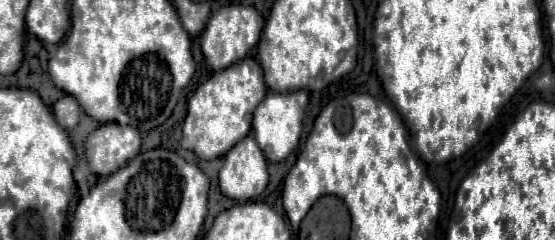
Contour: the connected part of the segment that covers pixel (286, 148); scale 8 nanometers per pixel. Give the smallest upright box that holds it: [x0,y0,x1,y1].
[253,90,309,162]

